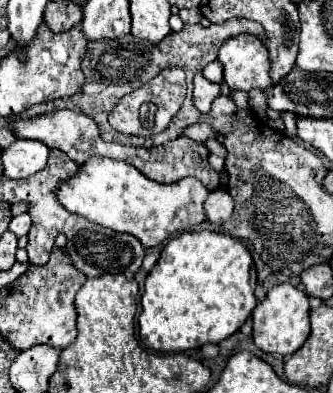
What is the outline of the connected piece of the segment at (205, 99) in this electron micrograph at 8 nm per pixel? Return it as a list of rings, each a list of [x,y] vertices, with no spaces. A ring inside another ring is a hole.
[[[201,72],[195,74],[195,78],[193,78],[193,86],[195,86],[195,90],[193,90],[193,104],[203,114],[209,110],[213,98],[219,96],[219,90],[211,90],[209,84],[213,84],[213,82],[209,82]]]

